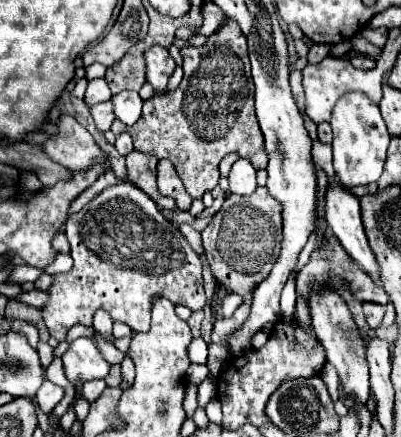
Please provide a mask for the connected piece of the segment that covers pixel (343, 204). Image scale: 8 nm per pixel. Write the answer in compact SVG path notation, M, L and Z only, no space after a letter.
M338 177L328 181L324 195L324 217L346 253L362 267L362 271L378 279L380 269L360 221L360 201L350 189L342 185L342 181L338 181Z

